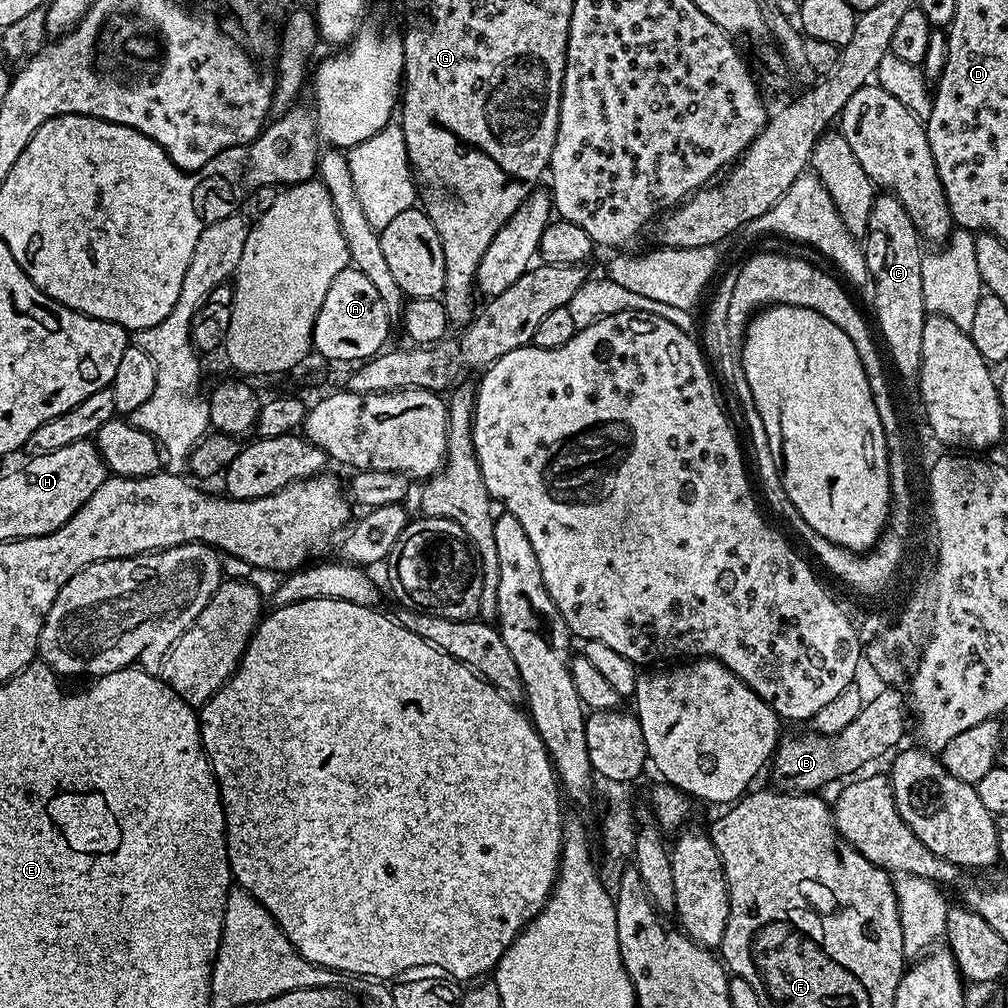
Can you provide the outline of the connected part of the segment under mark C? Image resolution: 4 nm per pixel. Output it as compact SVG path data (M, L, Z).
M880 194L877 195L876 201L872 204L872 209L870 210L870 218L868 219L868 231L864 233L862 237L862 247L864 249L864 260L868 263L868 274L870 277L870 288L873 288L874 291L876 291L876 324L875 327L878 329L880 327L880 332L882 335L884 335L884 344L883 347L886 349L888 347L888 352L890 355L892 355L892 364L894 367L897 368L898 371L901 372L904 376L912 376L912 378L919 377L920 374L920 359L922 358L922 326L924 325L924 318L926 315L926 309L924 309L924 256L922 253L920 253L920 244L922 245L922 237L919 232L917 232L916 227L914 226L914 222L910 222L910 214L906 214L906 206L902 206L902 202L898 202L898 198L896 196L893 196L891 194Z

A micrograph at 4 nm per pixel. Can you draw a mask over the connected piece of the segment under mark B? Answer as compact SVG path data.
M884 686L880 688L881 692L877 694L876 697L869 699L867 703L865 703L864 709L858 714L858 718L854 718L854 722L850 722L850 726L846 726L841 732L835 733L835 734L825 734L823 732L817 732L815 730L809 730L809 732L796 732L793 734L793 736L785 735L783 739L777 743L776 751L770 761L770 772L772 768L772 780L771 783L775 785L777 789L786 791L786 792L816 792L817 790L820 790L820 787L823 786L823 784L828 784L831 782L831 780L836 780L839 778L839 776L848 776L851 777L853 774L859 773L861 770L859 768L864 768L867 766L868 763L871 762L871 760L876 760L879 758L879 756L884 756L887 754L888 751L891 753L893 749L897 747L895 746L896 743L899 742L900 739L904 736L904 731L909 731L910 728L910 704L909 701L906 699L905 693L904 696L902 693L900 693L901 689L896 686Z

